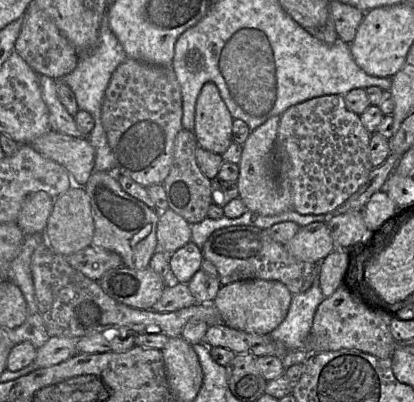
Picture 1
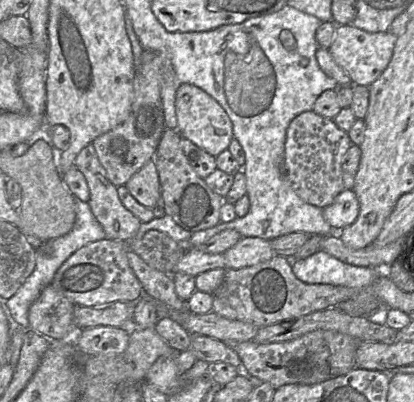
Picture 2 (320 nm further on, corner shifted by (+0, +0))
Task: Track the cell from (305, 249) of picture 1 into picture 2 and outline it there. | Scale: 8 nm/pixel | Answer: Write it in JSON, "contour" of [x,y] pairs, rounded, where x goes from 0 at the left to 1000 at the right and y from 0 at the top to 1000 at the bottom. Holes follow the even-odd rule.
{"contour":[[[585,590],[539,634],[546,672],[611,662],[667,637],[652,600],[628,590]]]}

